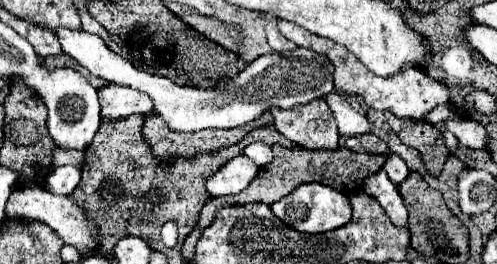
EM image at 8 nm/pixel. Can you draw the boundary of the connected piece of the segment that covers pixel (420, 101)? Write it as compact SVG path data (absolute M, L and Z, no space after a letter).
M278 20L278 28L280 32L296 42L298 46L304 46L304 48L310 48L314 52L320 52L320 54L326 54L330 58L330 62L334 64L336 72L334 72L334 86L338 90L342 90L344 94L360 94L364 96L364 102L370 106L370 108L376 108L376 110L390 110L392 114L400 116L400 118L414 118L414 120L420 120L424 118L432 108L436 108L438 104L446 104L448 102L448 86L440 86L440 82L432 82L432 78L428 78L422 70L418 68L412 68L412 66L404 66L404 70L396 76L390 76L390 78L382 78L382 76L376 76L372 74L360 60L354 58L352 52L344 50L344 46L328 40L328 38L320 38L296 24L290 24L286 20Z

